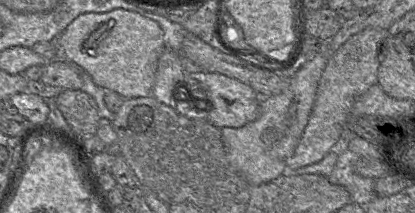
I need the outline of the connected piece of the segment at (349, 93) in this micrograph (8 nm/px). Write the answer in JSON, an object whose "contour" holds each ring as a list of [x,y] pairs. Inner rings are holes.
{"contour":[[[371,28],[350,37],[333,53],[322,72],[308,122],[286,166],[296,170],[319,162],[338,141],[351,115],[355,100],[378,83],[380,53],[386,46],[388,30]]]}

